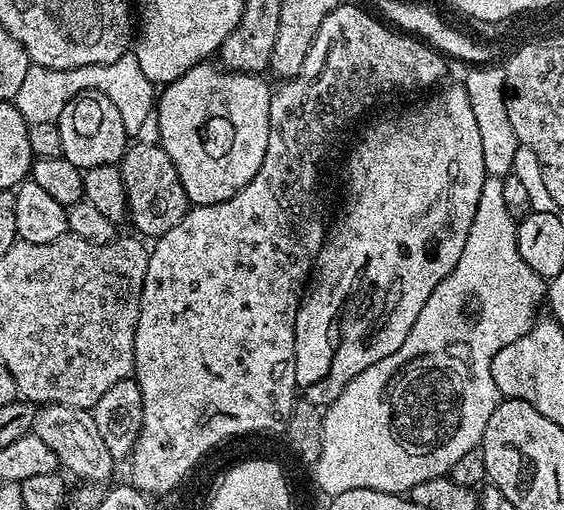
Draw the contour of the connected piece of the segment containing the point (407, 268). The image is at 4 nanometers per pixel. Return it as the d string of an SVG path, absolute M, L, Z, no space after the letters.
M456 82L451 88L443 92L435 91L427 104L418 104L407 112L399 114L395 120L382 120L374 124L362 136L362 141L350 152L346 160L346 201L338 212L334 224L329 225L326 239L322 241L322 249L316 259L310 273L308 287L298 306L296 314L296 326L294 327L294 357L296 358L296 382L299 393L305 399L317 406L328 406L368 366L380 362L380 358L388 358L404 346L404 338L408 338L408 330L420 318L420 310L424 310L424 302L452 274L456 262L460 262L460 254L464 254L464 242L468 242L468 230L472 226L472 218L476 214L476 202L480 202L480 190L486 181L487 172L484 166L483 146L480 142L480 129L476 126L475 115L472 114L471 103L463 85Z

